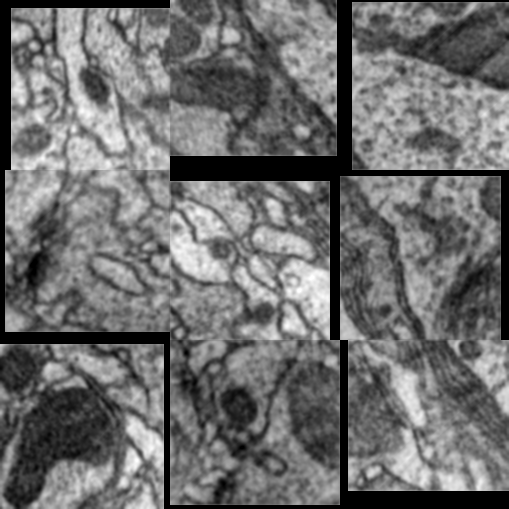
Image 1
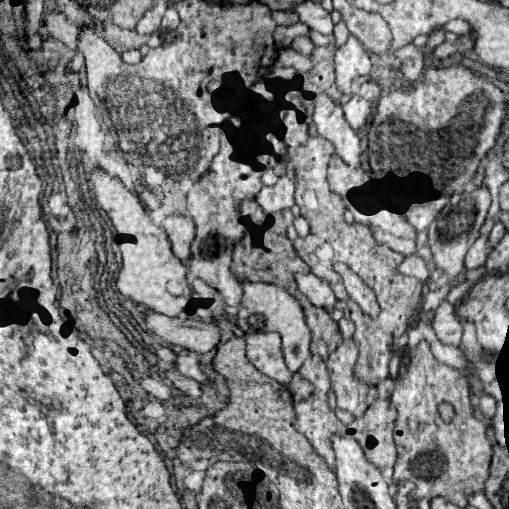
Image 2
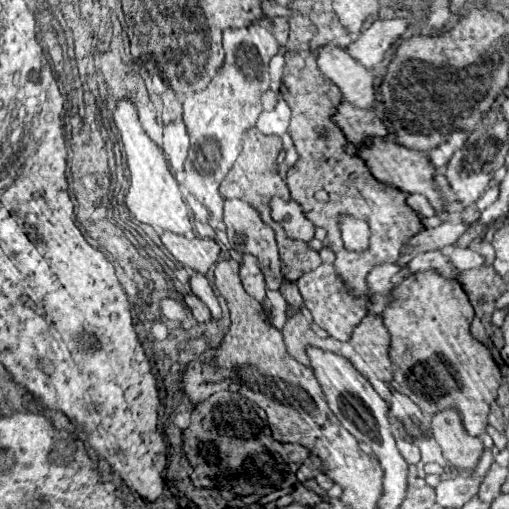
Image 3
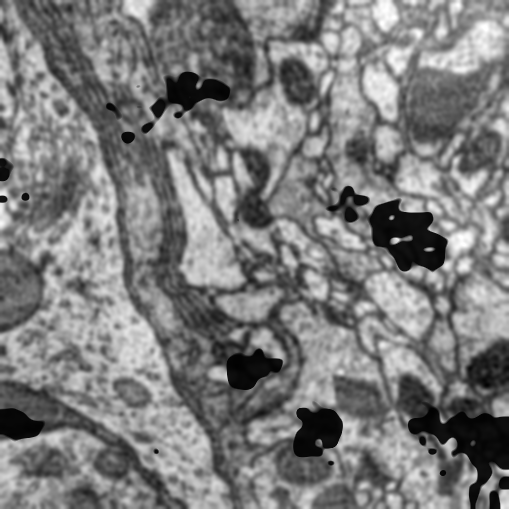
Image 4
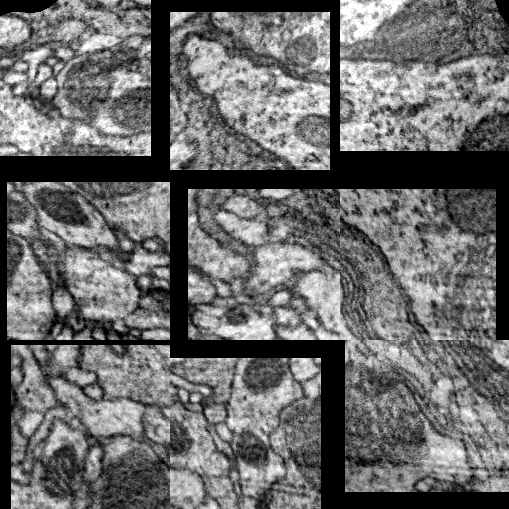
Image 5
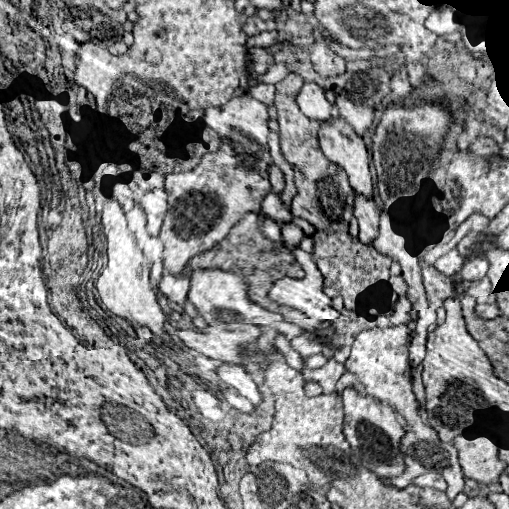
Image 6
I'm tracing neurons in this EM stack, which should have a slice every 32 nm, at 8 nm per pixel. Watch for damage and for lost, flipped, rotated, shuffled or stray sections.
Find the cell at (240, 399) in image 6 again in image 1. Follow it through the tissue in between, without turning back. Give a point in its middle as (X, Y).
(276, 189)

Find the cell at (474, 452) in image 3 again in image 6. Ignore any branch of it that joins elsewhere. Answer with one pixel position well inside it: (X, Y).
(479, 449)

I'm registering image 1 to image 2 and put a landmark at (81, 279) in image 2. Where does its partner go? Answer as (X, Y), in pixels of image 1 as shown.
(373, 269)

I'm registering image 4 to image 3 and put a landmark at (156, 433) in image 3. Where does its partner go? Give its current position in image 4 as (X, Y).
(215, 476)

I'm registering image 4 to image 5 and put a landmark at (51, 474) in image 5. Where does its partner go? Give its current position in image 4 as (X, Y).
(491, 150)

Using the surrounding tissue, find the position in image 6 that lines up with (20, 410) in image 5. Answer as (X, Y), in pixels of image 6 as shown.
(453, 275)

